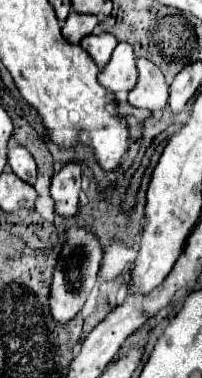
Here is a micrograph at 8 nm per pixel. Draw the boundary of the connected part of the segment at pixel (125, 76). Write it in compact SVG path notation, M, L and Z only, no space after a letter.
M118 43L108 65L98 73L100 85L112 89L116 95L126 95L134 89L138 79L136 55L128 43Z

